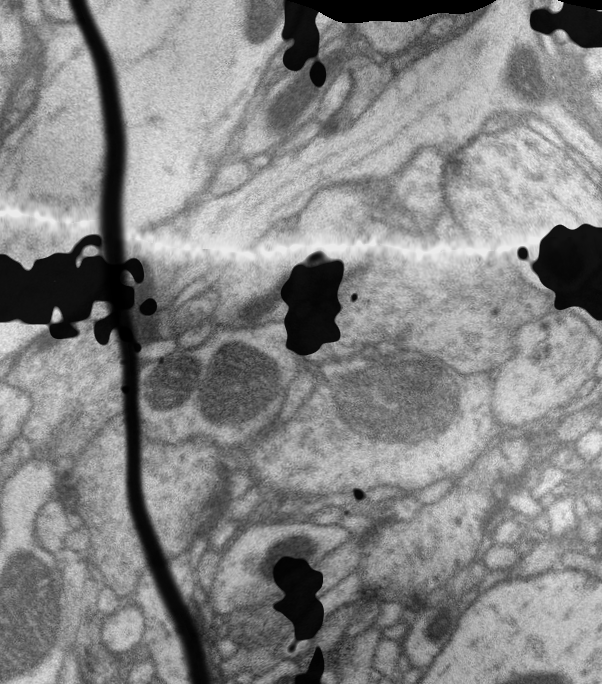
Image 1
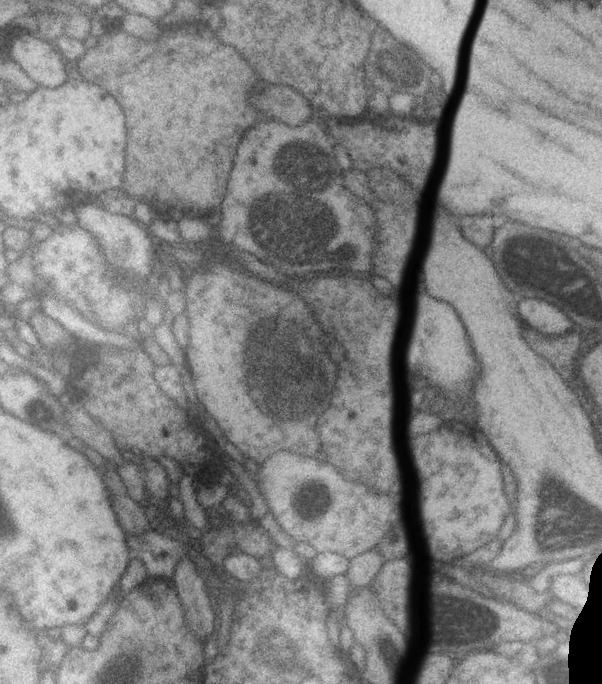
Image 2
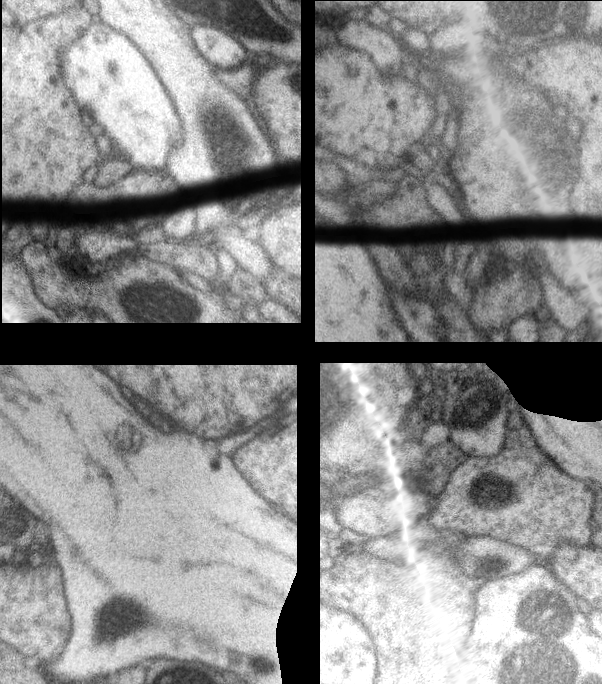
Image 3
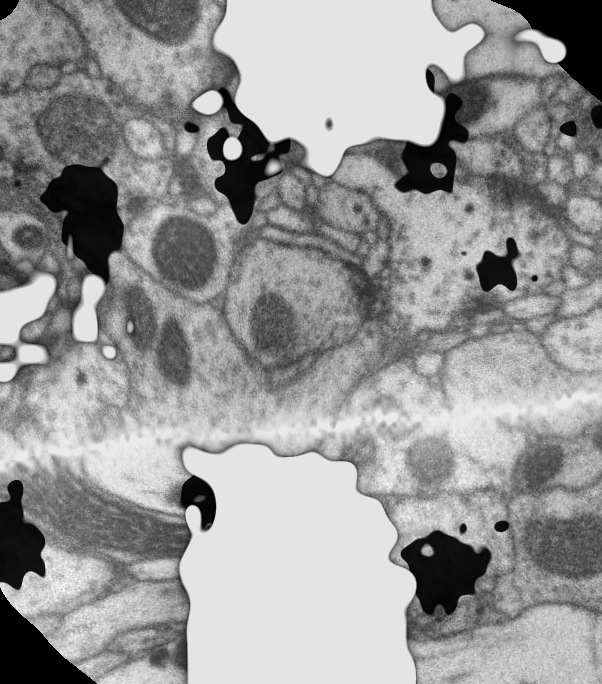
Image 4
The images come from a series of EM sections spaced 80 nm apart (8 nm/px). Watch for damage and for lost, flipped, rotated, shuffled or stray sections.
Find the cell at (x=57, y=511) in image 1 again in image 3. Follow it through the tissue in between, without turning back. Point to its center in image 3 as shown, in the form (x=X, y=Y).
(x=362, y=511)

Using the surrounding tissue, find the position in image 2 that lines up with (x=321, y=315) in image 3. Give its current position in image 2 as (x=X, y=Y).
(x=39, y=523)

